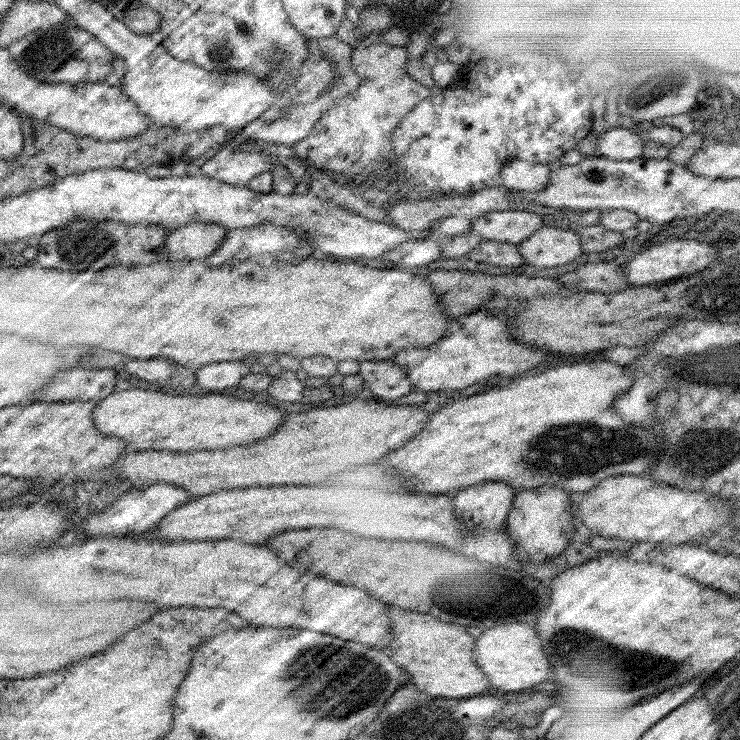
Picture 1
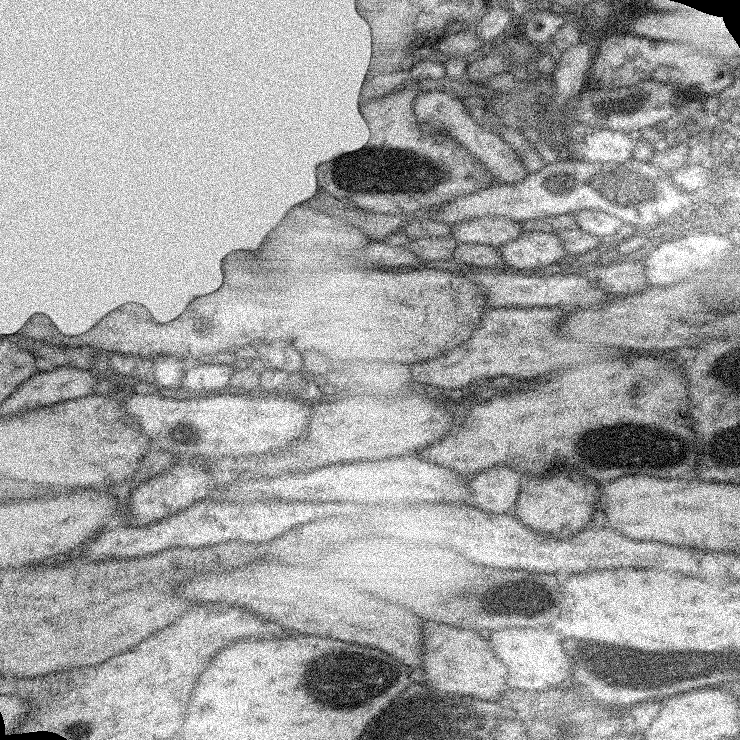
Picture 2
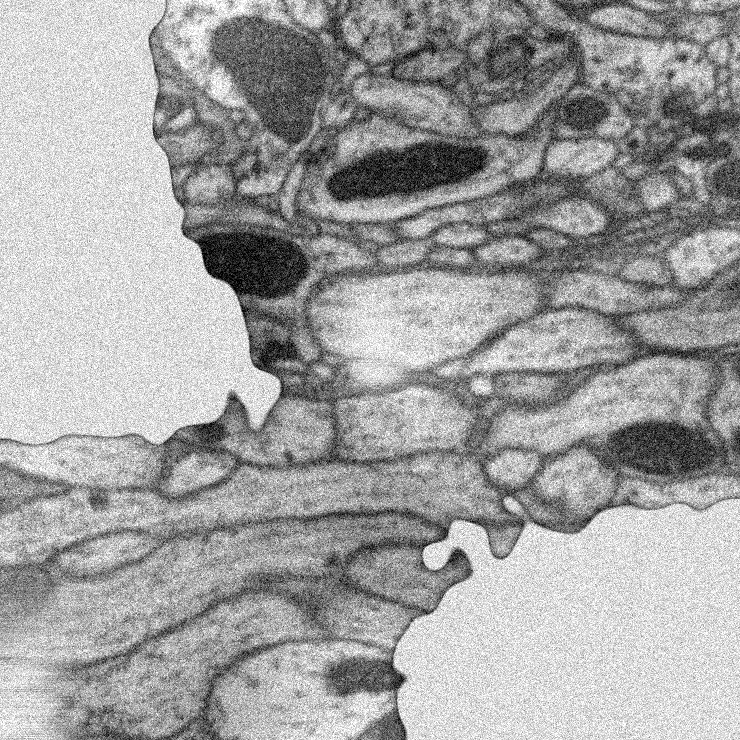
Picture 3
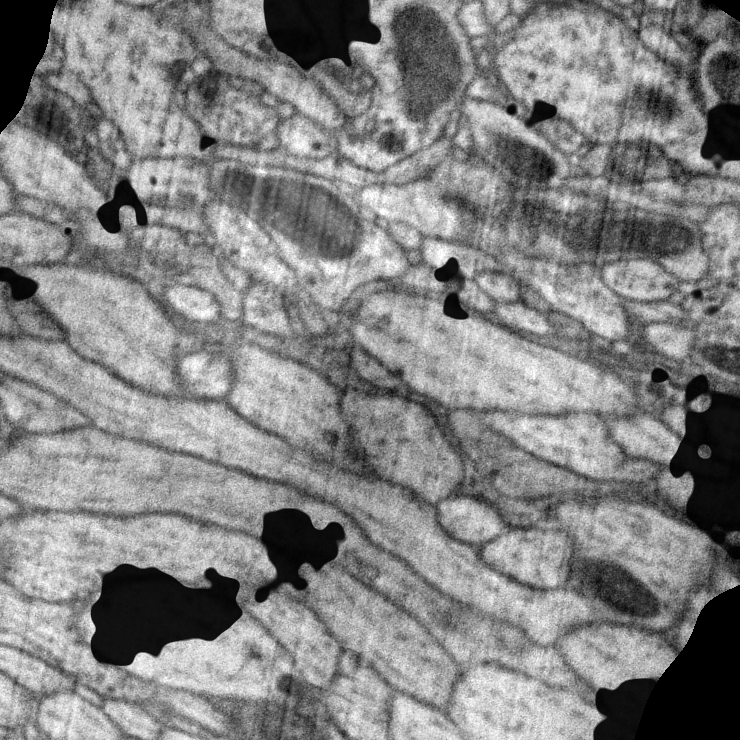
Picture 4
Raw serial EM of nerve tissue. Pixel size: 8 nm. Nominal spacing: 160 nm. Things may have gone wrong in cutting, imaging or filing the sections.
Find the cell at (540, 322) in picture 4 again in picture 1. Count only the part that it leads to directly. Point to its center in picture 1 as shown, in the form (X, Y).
(549, 247)

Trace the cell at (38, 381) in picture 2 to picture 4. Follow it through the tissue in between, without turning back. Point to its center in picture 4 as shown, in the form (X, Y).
(19, 238)

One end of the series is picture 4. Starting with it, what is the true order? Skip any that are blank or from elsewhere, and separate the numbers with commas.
4, 3, 2, 1

